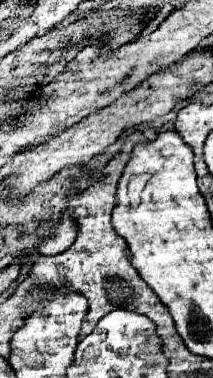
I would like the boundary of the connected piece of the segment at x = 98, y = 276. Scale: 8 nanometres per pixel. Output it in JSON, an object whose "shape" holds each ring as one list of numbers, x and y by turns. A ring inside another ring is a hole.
{"shape":[[131,134,127,138,127,142,123,144,123,152,117,154,107,166,105,166,105,178,95,182,95,186,89,186,81,196,71,198,71,204,83,204,89,206,89,216,79,218,77,220,77,240,73,242,73,246,57,256,39,256,37,262,33,264,31,270,31,280,33,284,37,284,41,288,51,286,51,288,67,288,71,292,79,292,87,298,89,302,89,312,85,316,83,326,87,326,87,330,93,330,97,326,97,322,111,310,115,308,127,308,127,310,137,310,139,314,145,314,147,318,151,318,151,304,161,304,157,294,143,282,143,278,139,278,137,270,131,266,129,262,129,250,127,250,127,242,123,242,123,238,119,238,111,226,111,212,115,208,115,192,117,192,117,184,119,178,123,174,123,168,127,166,127,160,131,158,133,146,135,142,139,142,139,134]]}

